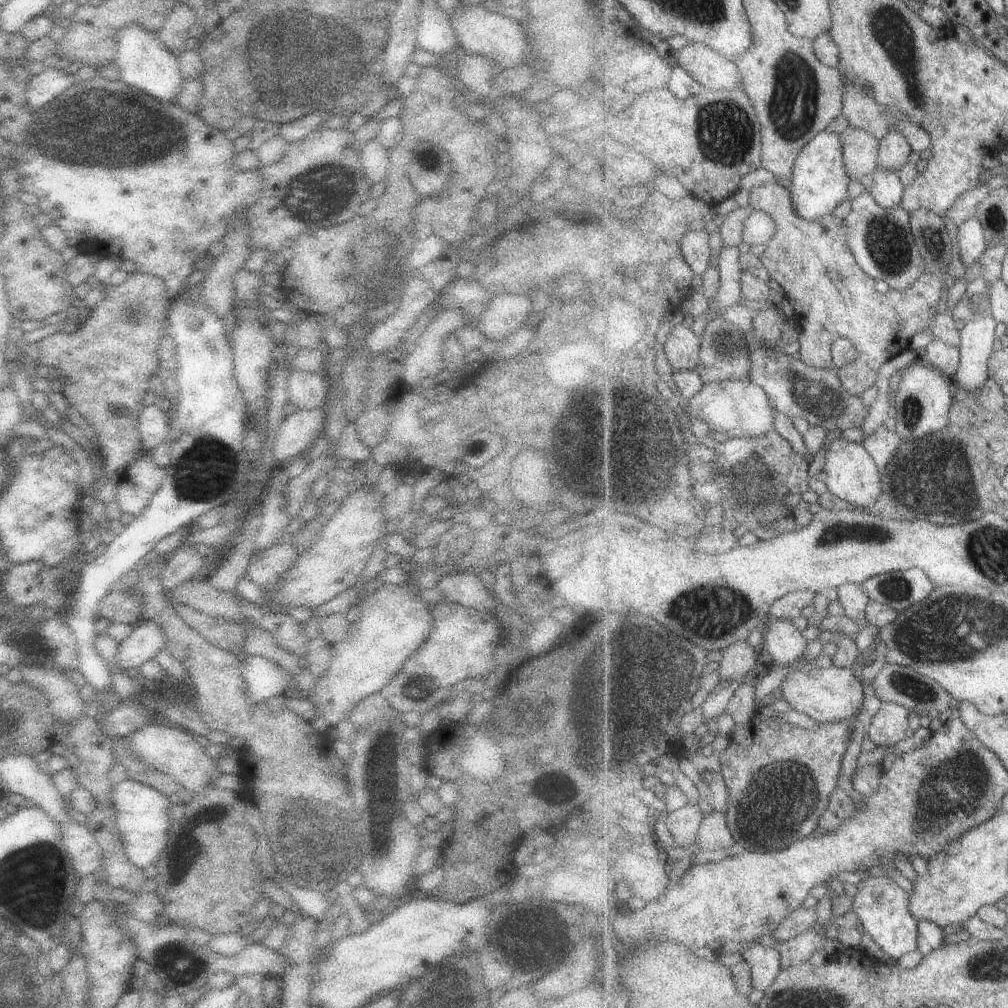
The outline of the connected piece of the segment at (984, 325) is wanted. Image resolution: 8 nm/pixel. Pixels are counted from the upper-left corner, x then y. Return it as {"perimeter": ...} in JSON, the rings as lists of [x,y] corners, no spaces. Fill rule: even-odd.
{"perimeter":[[[988,295],[973,296],[970,298],[969,308],[973,311],[974,318],[961,331],[960,344],[961,366],[959,372],[954,377],[954,384],[964,386],[966,392],[980,392],[988,382],[990,382],[990,358],[994,352],[994,342],[998,340],[996,336],[996,326],[998,322],[991,312],[991,300]]]}

